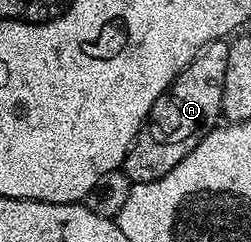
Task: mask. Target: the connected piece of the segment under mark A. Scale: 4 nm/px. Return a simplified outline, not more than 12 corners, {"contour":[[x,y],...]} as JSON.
{"contour":[[227,39],[202,46],[156,99],[122,165],[170,174],[217,127]]}

